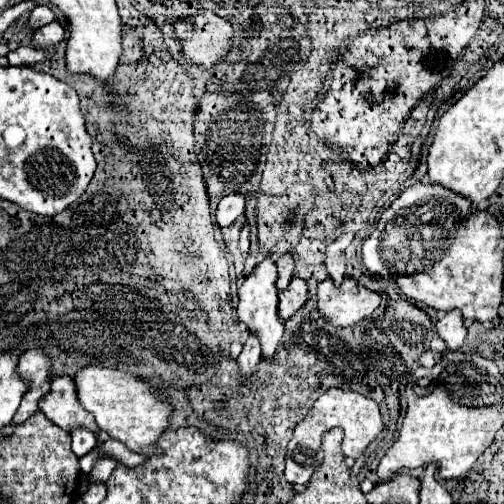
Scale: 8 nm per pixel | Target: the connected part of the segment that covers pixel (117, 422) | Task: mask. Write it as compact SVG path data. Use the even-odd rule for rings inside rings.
M98 365L82 367L74 377L76 383L76 395L80 405L94 415L96 425L110 435L110 439L116 439L124 443L134 453L152 455L160 453L160 449L154 445L156 439L162 435L162 431L168 425L168 417L172 407L150 391L150 385L144 383L140 377L128 375L124 371L106 369Z

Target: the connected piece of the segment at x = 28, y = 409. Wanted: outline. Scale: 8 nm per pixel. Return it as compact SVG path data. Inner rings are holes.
M26 351L26 355L20 355L18 363L18 375L28 383L28 391L24 395L24 401L20 405L20 411L12 423L22 423L32 411L38 409L38 399L48 391L50 383L50 359L42 351Z

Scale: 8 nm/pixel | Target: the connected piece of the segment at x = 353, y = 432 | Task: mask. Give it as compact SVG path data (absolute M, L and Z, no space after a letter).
M328 389L324 395L320 395L316 399L316 403L310 407L308 415L300 423L296 423L292 439L286 447L284 475L286 475L288 483L298 485L298 487L308 483L308 479L312 477L312 471L322 463L320 435L330 427L342 427L344 429L342 451L344 451L344 455L354 455L354 459L356 459L364 453L368 443L374 441L376 435L382 431L382 417L380 417L378 403L360 395L360 393L342 391L342 389Z

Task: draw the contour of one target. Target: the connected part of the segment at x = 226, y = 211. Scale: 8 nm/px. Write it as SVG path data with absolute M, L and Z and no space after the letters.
M238 193L226 195L226 197L222 197L220 203L218 203L216 221L218 221L218 225L224 229L224 227L230 227L242 213L244 213L244 197L238 195Z

